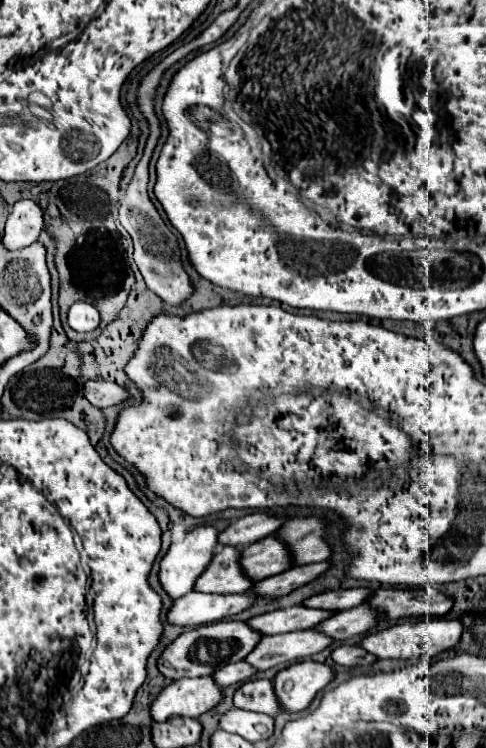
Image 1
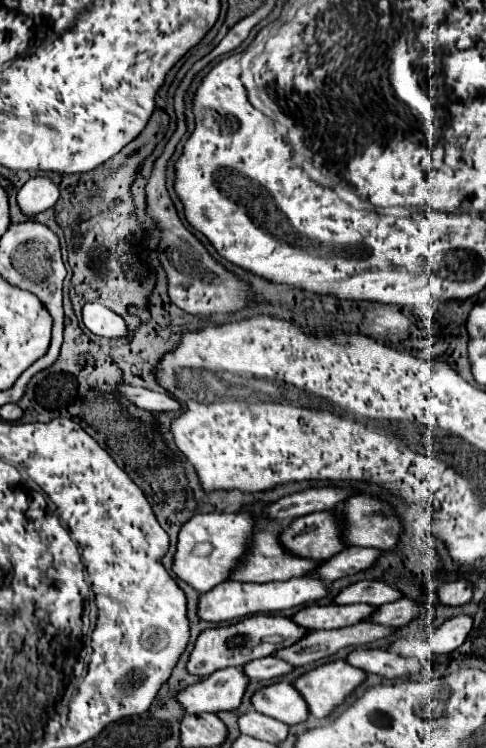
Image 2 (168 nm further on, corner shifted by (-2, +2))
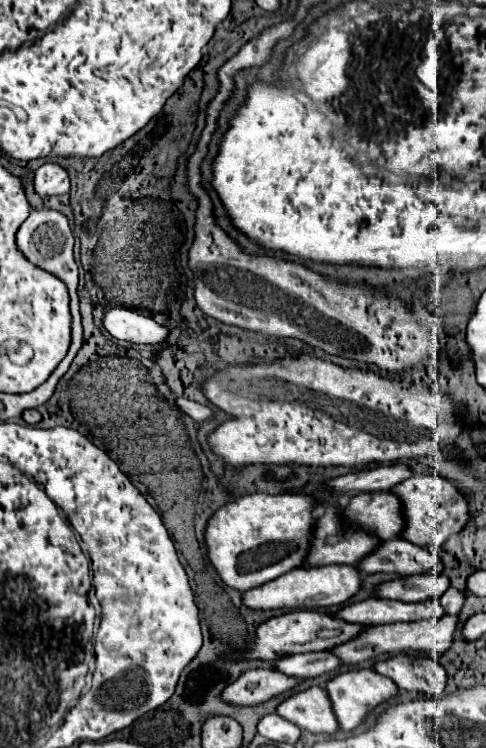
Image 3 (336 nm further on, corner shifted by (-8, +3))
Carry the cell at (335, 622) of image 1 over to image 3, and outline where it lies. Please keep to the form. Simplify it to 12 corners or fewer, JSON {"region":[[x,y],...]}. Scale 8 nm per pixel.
{"region":[[448,588],[440,598],[446,614],[458,614],[464,594]]}

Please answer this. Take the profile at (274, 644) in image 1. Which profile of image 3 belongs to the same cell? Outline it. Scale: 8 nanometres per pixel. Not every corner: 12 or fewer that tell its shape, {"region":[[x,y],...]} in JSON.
{"region":[[456,616],[368,626],[330,652],[344,664],[452,644]]}

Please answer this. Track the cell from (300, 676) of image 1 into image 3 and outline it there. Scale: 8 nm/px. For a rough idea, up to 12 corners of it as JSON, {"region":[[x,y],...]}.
{"region":[[348,670],[326,682],[340,728],[350,732],[396,684],[378,672]]}

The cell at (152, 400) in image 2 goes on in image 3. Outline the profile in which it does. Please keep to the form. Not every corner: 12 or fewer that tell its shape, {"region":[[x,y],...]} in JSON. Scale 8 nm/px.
{"region":[[176,398],[184,414],[196,422],[212,416],[208,406],[188,398]]}

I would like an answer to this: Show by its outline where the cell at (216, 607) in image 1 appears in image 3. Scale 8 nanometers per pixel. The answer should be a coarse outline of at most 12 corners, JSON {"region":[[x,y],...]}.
{"region":[[356,566],[296,568],[244,592],[256,610],[326,608],[360,588]]}

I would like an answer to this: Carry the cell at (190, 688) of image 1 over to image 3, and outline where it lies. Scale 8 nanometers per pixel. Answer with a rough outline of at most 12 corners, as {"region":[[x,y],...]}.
{"region":[[276,670],[242,672],[222,700],[254,706],[290,690],[296,678]]}

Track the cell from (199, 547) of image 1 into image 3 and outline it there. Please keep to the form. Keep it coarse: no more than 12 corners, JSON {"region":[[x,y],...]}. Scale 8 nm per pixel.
{"region":[[248,494],[218,508],[204,544],[244,592],[298,568],[314,500]]}

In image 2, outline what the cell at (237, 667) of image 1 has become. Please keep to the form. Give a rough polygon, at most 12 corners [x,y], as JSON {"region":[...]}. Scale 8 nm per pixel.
{"region":[[278,657],[244,665],[250,679],[276,679],[294,667]]}

